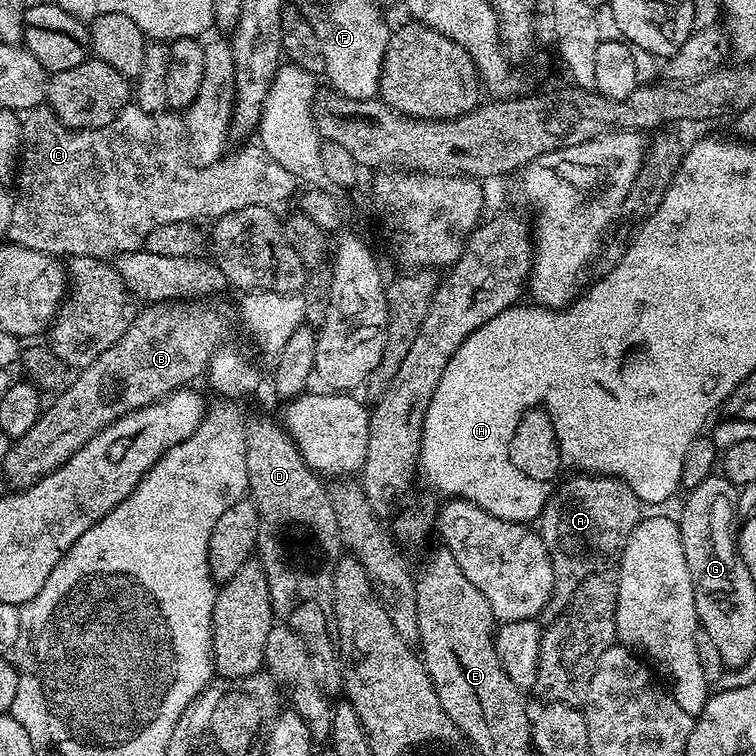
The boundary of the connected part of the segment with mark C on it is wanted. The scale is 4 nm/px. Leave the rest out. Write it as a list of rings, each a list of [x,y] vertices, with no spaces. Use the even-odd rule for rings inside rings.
[[[129,102],[114,122],[101,128],[79,130],[66,127],[54,110],[42,103],[23,113],[20,139],[22,159],[15,177],[7,239],[57,258],[89,256],[104,260],[121,256],[123,252],[139,252],[150,230],[157,226],[196,222],[201,219],[199,216],[219,218],[234,210],[246,210],[246,206],[272,208],[292,195],[293,199],[298,192],[297,177],[259,146],[246,148],[237,156],[225,155],[214,164],[197,166],[186,151],[183,119],[172,110],[147,112],[134,102]]]

